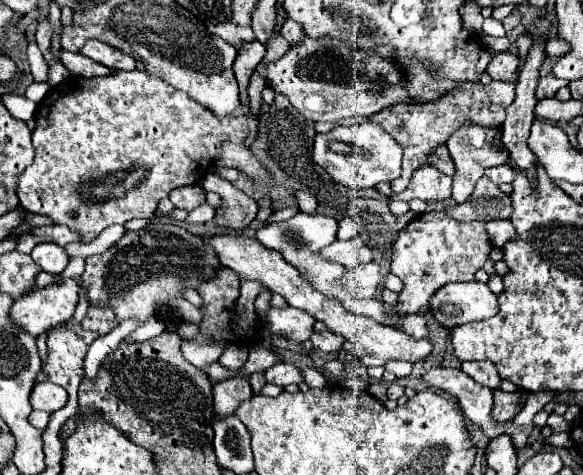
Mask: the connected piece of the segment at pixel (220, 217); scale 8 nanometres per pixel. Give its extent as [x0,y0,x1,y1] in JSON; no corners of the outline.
[201,176,257,230]

